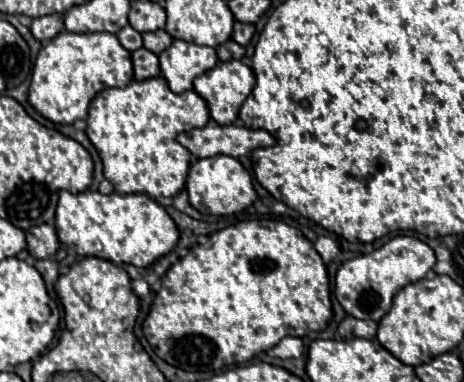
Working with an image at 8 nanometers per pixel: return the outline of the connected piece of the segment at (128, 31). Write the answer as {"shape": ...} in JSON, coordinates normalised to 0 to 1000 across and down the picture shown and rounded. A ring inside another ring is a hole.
{"shape":[[[272,65],[267,76],[259,76],[250,86],[250,97],[263,113],[263,123],[276,128],[276,134],[293,134],[293,128],[306,123],[306,92],[297,81],[289,81],[280,65]]]}

